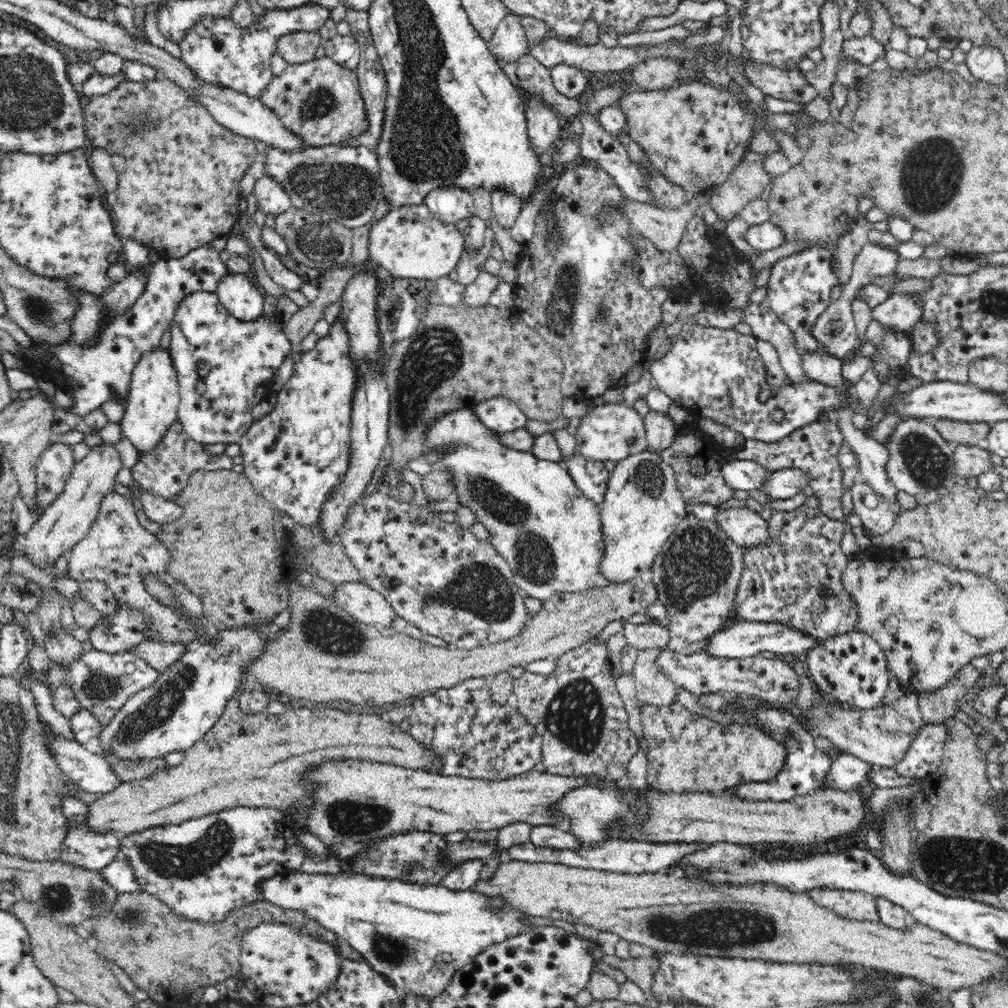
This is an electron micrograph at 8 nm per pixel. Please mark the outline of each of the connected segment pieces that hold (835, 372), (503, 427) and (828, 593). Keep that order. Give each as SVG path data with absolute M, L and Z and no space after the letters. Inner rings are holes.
M800 350L800 353L804 372L807 374L809 379L822 382L832 387L846 385L848 388L848 385L850 385L849 382L847 382L847 380L843 380L842 378L842 359L834 358L833 356L828 355L826 352Z
M493 397L474 407L478 421L492 432L514 432L525 429L528 417L518 409L516 403L505 397Z
M801 505L800 507L791 511L776 511L772 513L770 519L765 520L768 525L768 537L770 542L767 544L758 545L757 547L745 548L743 554L743 569L738 583L737 593L734 600L734 610L732 612L732 621L746 621L746 622L778 622L783 624L786 628L793 628L794 630L801 630L802 634L813 636L820 641L824 641L831 636L842 634L845 632L854 631L858 622L858 607L855 606L854 601L850 598L850 593L846 592L846 587L842 584L842 570L847 566L848 556L841 550L841 541L845 533L844 521L832 520L826 516L818 507L811 508L808 505Z

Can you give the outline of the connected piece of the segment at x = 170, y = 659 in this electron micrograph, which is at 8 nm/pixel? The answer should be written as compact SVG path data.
M147 639L140 642L132 651L152 668L164 672L170 664L178 662L184 656L187 646L184 643L166 643Z

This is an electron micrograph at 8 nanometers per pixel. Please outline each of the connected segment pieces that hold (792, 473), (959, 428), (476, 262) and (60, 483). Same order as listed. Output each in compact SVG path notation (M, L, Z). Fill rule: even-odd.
M788 468L770 473L762 490L769 496L770 501L784 501L786 498L796 496L805 486L809 484L812 486L812 480L808 472L798 468Z
M938 419L935 428L948 444L957 442L962 445L981 446L987 440L991 425L984 422Z
M488 227L482 246L477 251L470 251L470 249L468 249L463 252L456 268L448 274L450 279L464 286L470 284L483 270L482 266L484 262L486 262L486 258L490 256L490 249L492 248L492 242L494 242L494 240L495 234L492 234L492 230Z
M50 443L42 452L36 476L36 505L40 511L44 512L63 491L75 464L71 445Z

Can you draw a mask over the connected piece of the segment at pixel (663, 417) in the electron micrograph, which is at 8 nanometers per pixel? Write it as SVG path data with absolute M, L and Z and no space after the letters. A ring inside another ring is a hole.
M651 410L644 416L646 439L648 450L660 452L674 442L677 436L677 426L668 414Z

